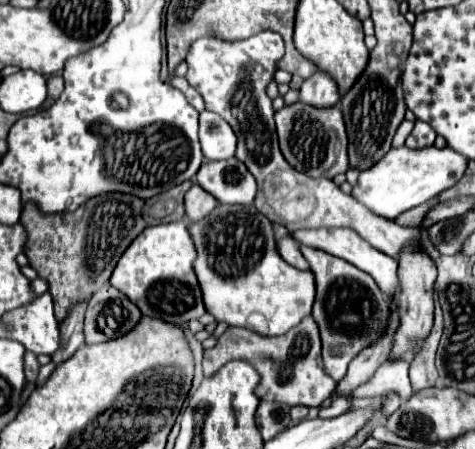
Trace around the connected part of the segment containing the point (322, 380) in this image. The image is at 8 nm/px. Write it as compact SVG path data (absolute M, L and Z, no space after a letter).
M307 316L299 326L283 334L281 338L265 338L253 330L245 328L227 328L215 348L203 352L203 370L205 376L215 374L223 364L231 360L247 360L257 366L261 374L261 384L257 386L257 396L261 400L277 400L289 406L309 406L317 408L325 398L329 398L337 386L329 374L325 374L325 366L321 360L321 340L317 324L311 316Z

